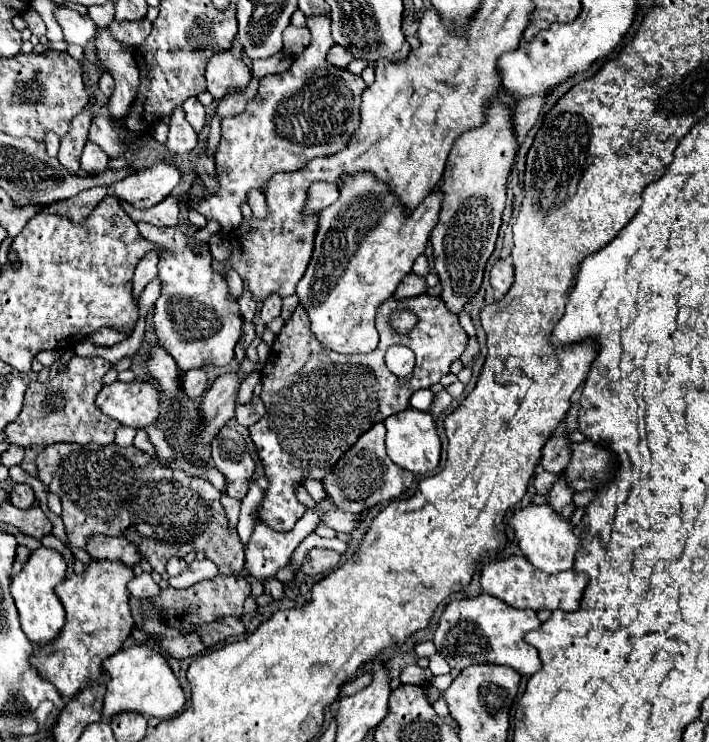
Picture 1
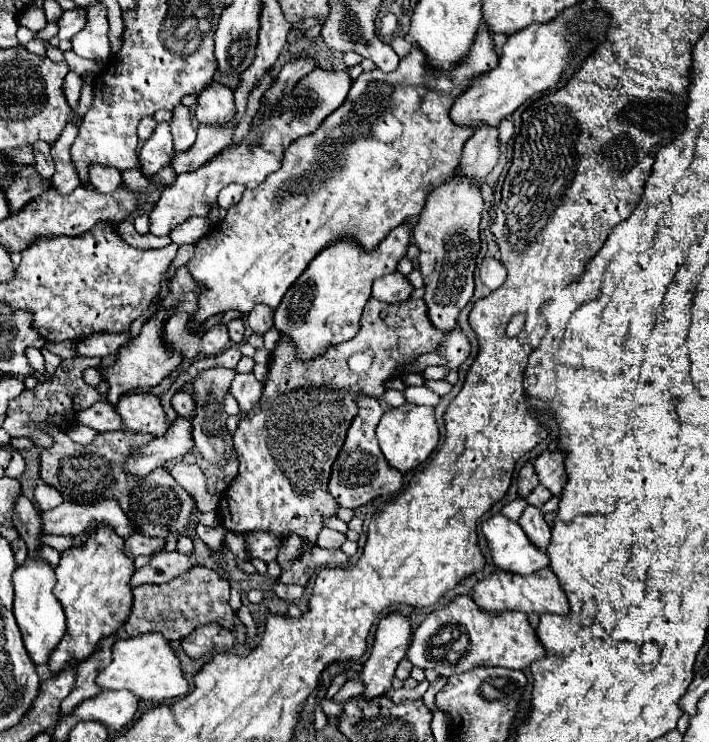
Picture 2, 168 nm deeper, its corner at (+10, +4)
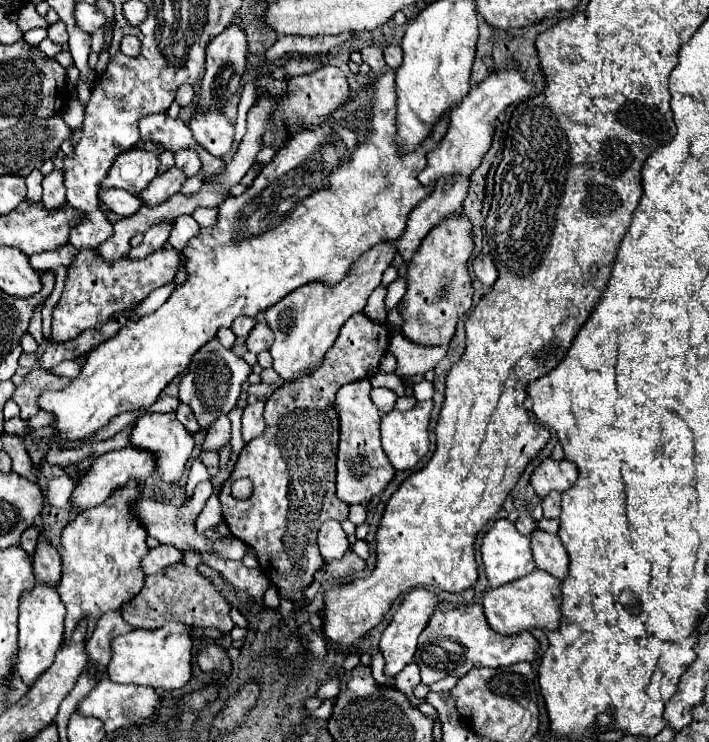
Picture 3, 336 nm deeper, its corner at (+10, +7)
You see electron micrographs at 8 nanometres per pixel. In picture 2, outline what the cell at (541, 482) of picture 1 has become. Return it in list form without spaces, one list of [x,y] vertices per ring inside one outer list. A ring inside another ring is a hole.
[[[537,485],[527,497],[525,497],[525,501],[529,503],[529,505],[535,505],[535,507],[541,507],[543,503],[547,503],[551,499],[551,491],[547,489],[547,487],[543,487],[543,485]]]

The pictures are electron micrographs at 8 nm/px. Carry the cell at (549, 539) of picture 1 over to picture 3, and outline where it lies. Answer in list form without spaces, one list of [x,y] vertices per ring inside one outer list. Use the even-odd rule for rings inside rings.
[[[507,518],[497,520],[485,534],[481,558],[485,564],[489,588],[499,588],[535,570],[529,538],[521,536],[515,524]]]

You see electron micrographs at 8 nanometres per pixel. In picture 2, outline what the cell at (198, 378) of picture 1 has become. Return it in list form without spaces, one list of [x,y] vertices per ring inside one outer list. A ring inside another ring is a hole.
[[[177,391],[173,395],[173,407],[179,411],[179,415],[191,415],[195,409],[195,399],[187,391]]]

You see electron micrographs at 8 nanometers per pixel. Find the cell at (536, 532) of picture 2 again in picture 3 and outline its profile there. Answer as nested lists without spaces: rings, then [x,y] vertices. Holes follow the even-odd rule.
[[[537,528],[535,534],[531,536],[531,548],[533,548],[533,558],[539,570],[549,572],[561,582],[569,576],[569,556],[559,536],[547,534]]]

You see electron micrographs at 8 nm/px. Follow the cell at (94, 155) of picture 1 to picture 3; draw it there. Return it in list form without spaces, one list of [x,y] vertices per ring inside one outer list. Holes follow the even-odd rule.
[[[111,188],[111,190],[101,192],[101,202],[103,202],[111,212],[115,212],[115,214],[121,216],[121,218],[133,216],[133,214],[141,208],[141,202],[139,202],[137,196],[125,192],[125,190],[119,190],[119,188]]]

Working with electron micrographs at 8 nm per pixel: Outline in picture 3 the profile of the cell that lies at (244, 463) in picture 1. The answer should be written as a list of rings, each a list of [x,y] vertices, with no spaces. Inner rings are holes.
[[[211,340],[193,356],[187,372],[183,374],[179,384],[179,400],[183,404],[189,404],[199,426],[207,428],[221,414],[227,414],[237,404],[241,394],[241,384],[249,378],[249,374],[251,366],[243,358],[235,356],[229,348],[223,348],[219,340]]]

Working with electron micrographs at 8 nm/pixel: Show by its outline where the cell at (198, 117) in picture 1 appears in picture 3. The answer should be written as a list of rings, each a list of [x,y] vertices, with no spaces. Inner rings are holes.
[[[193,150],[175,152],[175,166],[177,166],[179,170],[183,170],[187,178],[195,176],[195,174],[201,170],[201,164],[199,164],[199,160],[197,160],[197,152],[193,152]]]

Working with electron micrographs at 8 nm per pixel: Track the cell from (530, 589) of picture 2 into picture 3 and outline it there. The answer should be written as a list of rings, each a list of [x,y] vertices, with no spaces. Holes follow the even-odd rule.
[[[533,570],[529,576],[503,584],[501,588],[487,590],[483,598],[483,608],[489,626],[503,634],[503,636],[515,636],[525,630],[557,630],[561,620],[561,582],[547,572]]]

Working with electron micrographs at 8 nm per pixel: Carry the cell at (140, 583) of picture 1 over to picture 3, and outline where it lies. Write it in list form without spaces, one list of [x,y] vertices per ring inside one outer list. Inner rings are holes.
[[[159,544],[157,548],[149,550],[149,554],[143,558],[143,572],[145,574],[157,574],[163,572],[167,566],[179,562],[183,558],[183,554],[167,544]]]

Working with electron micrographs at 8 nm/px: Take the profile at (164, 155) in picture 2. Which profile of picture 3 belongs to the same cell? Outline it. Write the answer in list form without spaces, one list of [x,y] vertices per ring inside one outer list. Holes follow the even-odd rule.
[[[133,148],[129,152],[123,152],[115,158],[99,190],[123,188],[131,194],[139,194],[149,186],[149,182],[157,174],[157,166],[159,166],[159,154],[153,150]]]

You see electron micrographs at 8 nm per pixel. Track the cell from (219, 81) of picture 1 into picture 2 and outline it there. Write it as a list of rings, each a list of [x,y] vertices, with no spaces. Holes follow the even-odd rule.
[[[213,81],[197,97],[199,97],[199,105],[193,111],[193,115],[197,117],[199,123],[209,123],[209,125],[229,123],[235,111],[231,87]]]

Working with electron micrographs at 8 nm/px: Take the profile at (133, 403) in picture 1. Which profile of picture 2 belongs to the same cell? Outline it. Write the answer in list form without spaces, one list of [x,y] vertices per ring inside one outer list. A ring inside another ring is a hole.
[[[127,393],[115,403],[115,411],[129,431],[153,433],[161,437],[167,431],[159,397],[153,393]]]

